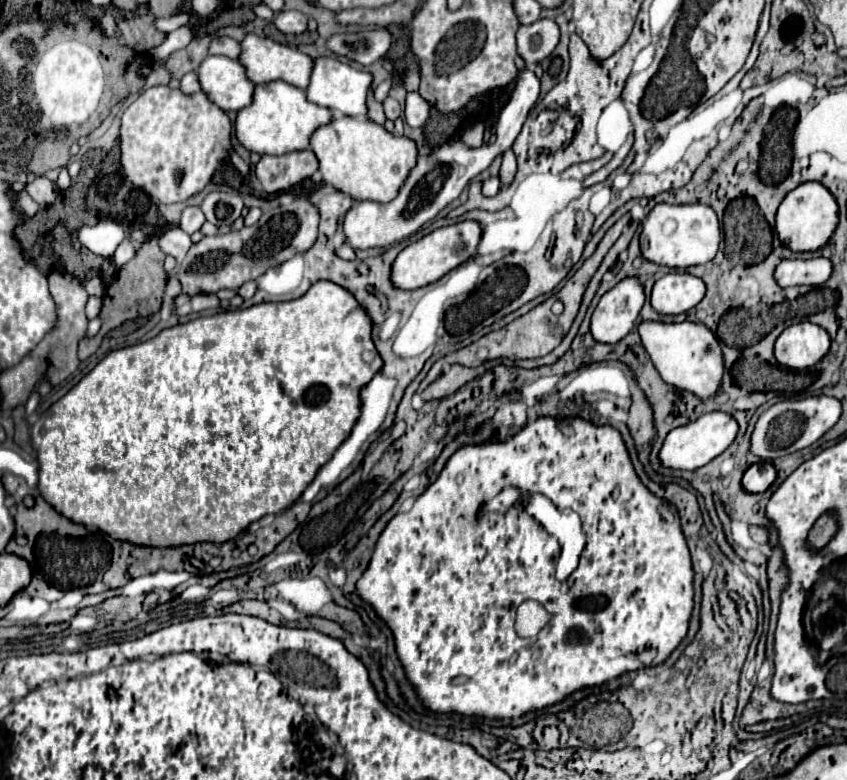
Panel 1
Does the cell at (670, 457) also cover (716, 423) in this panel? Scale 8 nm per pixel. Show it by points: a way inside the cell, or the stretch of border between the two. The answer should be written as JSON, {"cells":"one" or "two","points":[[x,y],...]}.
{"cells":"one","points":[[676,455]]}

